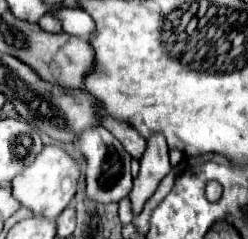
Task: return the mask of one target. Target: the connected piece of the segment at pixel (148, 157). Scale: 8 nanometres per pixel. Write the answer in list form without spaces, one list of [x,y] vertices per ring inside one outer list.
[[[154,134],[148,140],[148,148],[140,160],[140,172],[134,178],[134,188],[128,194],[132,202],[132,212],[138,216],[146,204],[146,200],[156,192],[160,180],[170,172],[168,146],[162,134]]]

